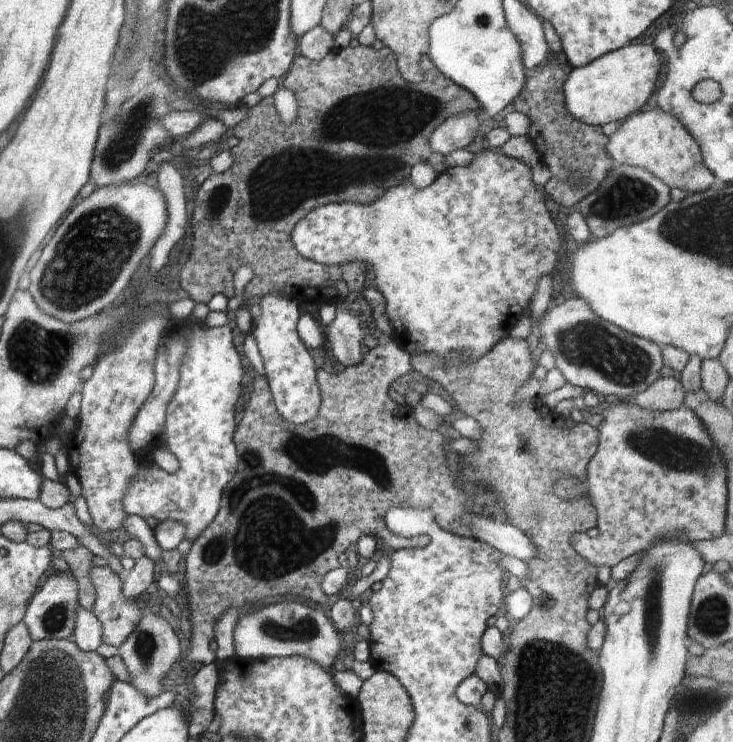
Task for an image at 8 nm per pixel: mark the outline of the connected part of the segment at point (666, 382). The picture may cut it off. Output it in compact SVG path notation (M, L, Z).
M660 376L652 386L639 392L631 401L650 412L666 412L683 408L685 396L677 376Z

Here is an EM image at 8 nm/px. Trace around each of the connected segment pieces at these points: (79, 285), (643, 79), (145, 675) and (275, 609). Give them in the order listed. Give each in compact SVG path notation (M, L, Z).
M142 178L132 183L103 186L97 188L88 198L79 199L75 203L46 244L44 252L38 258L38 264L30 272L31 283L28 290L42 312L62 322L74 324L109 308L128 288L134 272L140 268L142 260L150 254L152 246L166 228L166 198L154 185Z
M628 43L604 54L588 66L571 69L564 82L564 98L568 112L584 124L602 126L621 122L644 108L658 78L663 57L653 45Z
M150 608L144 610L142 620L138 622L136 630L132 630L132 634L126 638L124 644L120 644L118 648L115 646L100 645L98 654L102 658L118 656L122 658L126 665L126 670L130 674L130 684L140 690L140 694L144 694L146 698L156 698L158 694L162 694L167 687L161 683L161 680L170 672L170 668L174 666L176 661L180 660L180 641L176 636L173 626L163 618L161 613L154 614Z
M278 602L260 606L239 616L233 632L235 654L240 658L302 655L329 671L333 669L335 659L343 652L345 644L345 637L330 618L320 608L306 606L304 602Z

